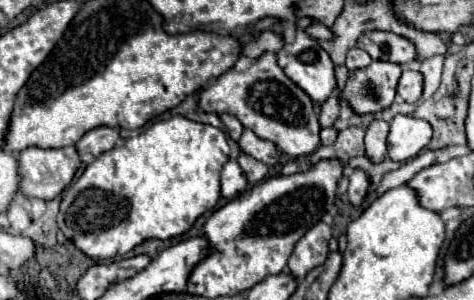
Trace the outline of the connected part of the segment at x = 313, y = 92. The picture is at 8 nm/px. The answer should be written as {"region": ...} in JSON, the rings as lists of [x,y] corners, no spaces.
{"region":[[[298,30],[296,40],[276,54],[278,66],[314,102],[322,104],[336,88],[334,64],[316,40]]]}

